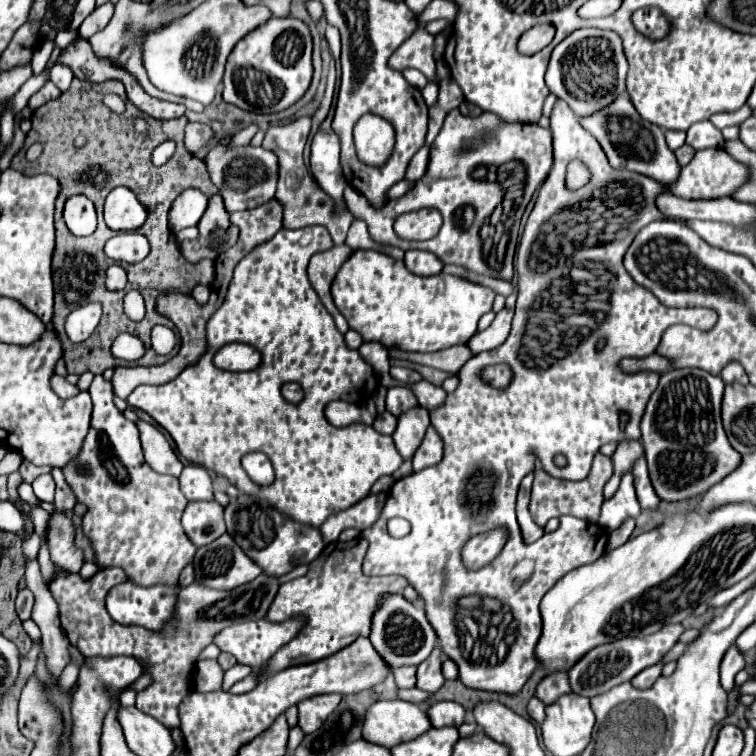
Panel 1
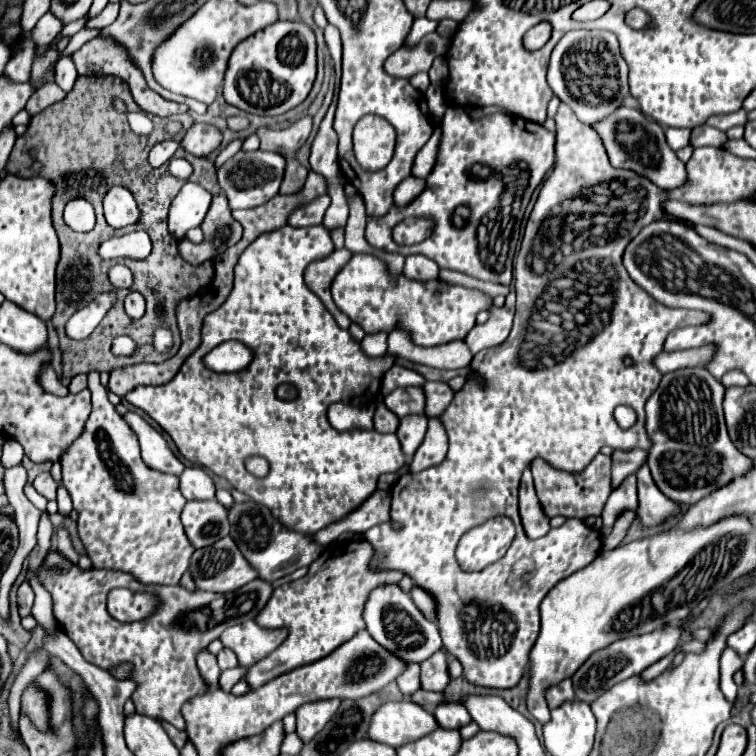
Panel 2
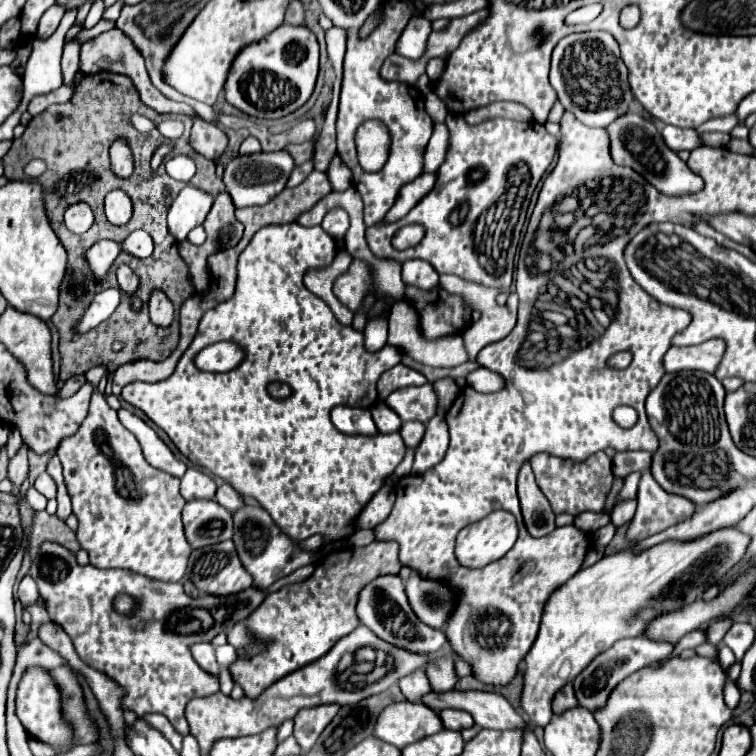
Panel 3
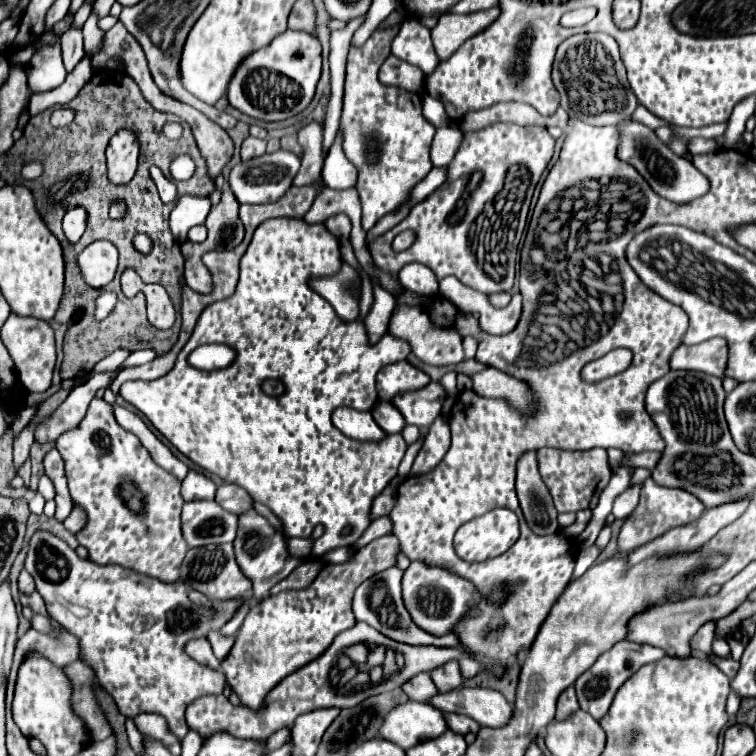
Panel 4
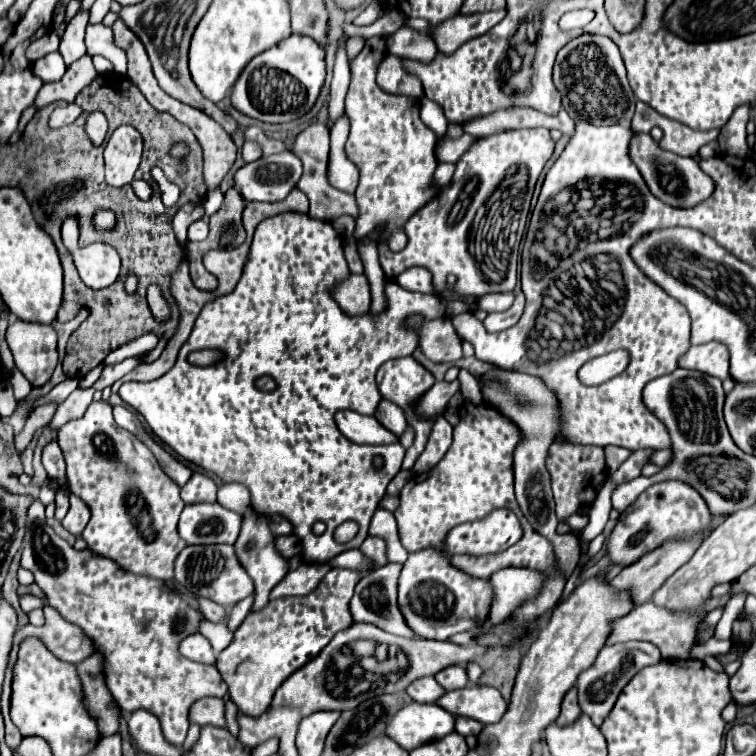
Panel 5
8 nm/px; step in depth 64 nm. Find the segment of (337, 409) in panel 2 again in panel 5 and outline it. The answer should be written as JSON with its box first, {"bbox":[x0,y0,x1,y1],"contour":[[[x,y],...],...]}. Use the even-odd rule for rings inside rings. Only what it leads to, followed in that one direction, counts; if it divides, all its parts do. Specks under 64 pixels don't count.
{"bbox":[336,410,398,444],"contour":[[[344,410],[336,414],[336,424],[340,432],[356,444],[394,444],[398,436],[386,430],[376,418]]]}

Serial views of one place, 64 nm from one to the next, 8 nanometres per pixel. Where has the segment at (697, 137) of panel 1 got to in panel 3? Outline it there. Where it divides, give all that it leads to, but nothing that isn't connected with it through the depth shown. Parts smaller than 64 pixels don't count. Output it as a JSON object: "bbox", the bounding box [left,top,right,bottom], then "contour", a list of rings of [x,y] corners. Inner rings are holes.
{"bbox":[700,132,730,146],"contour":[[[714,132],[714,134],[702,134],[700,138],[702,138],[702,142],[706,146],[726,146],[730,142],[730,134],[718,134],[718,132]]]}

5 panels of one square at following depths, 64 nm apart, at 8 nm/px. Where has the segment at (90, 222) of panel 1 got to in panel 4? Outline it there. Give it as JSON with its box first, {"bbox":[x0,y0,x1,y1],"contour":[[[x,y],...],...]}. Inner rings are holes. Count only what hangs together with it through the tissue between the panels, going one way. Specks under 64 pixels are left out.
{"bbox":[62,208,86,243],"contour":[[[72,208],[68,210],[62,221],[63,232],[70,243],[76,243],[84,234],[86,228],[86,210]]]}

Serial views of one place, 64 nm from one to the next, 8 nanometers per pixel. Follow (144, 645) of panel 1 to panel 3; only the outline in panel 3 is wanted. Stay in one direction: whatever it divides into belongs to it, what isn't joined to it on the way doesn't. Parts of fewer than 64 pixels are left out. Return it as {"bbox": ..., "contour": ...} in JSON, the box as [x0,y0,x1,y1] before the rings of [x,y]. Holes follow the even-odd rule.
{"bbox":[30,540,264,736],"contour":[[[44,540],[38,546],[38,558],[30,566],[30,576],[38,584],[50,620],[60,624],[72,638],[80,660],[112,676],[124,688],[124,710],[136,716],[160,712],[182,736],[190,732],[184,718],[186,704],[192,698],[220,690],[218,676],[204,672],[196,664],[190,646],[210,642],[214,636],[212,628],[222,628],[224,632],[246,620],[264,600],[264,592],[254,586],[222,598],[190,598],[180,582],[166,584],[128,570],[98,570],[92,564],[80,566],[68,548],[52,540]],[[120,594],[128,594],[134,600],[132,612],[120,614],[114,608],[114,600]]]}

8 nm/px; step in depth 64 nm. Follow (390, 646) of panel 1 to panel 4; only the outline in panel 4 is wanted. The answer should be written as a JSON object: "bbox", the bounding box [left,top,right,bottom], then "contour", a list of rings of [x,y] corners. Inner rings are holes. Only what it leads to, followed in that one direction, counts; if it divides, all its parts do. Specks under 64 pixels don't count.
{"bbox":[352,566,462,646],"contour":[[[392,566],[368,580],[364,580],[356,594],[354,594],[354,602],[352,602],[352,610],[356,620],[370,624],[372,628],[376,628],[378,632],[386,634],[392,640],[400,640],[406,644],[434,644],[434,646],[462,646],[456,634],[446,634],[442,638],[436,636],[428,636],[424,630],[416,628],[414,622],[410,622],[410,614],[404,608],[402,602],[402,590],[400,590],[400,580],[402,580],[402,570],[398,566]]]}

